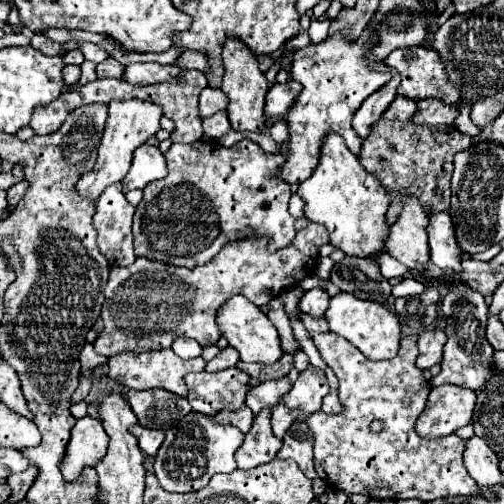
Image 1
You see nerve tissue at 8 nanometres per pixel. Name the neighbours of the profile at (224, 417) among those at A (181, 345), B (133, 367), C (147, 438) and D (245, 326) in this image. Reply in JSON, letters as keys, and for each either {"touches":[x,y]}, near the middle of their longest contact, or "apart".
{"A":"apart","B":"apart","C":"apart","D":"apart"}

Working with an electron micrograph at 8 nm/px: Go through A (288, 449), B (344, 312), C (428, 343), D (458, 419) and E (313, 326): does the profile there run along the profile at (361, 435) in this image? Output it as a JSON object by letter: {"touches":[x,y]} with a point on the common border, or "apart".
{"A":{"touches":[312,448]},"B":{"touches":[362,352]},"C":{"touches":[416,356]},"D":{"touches":[418,418]},"E":{"touches":[320,332]}}

